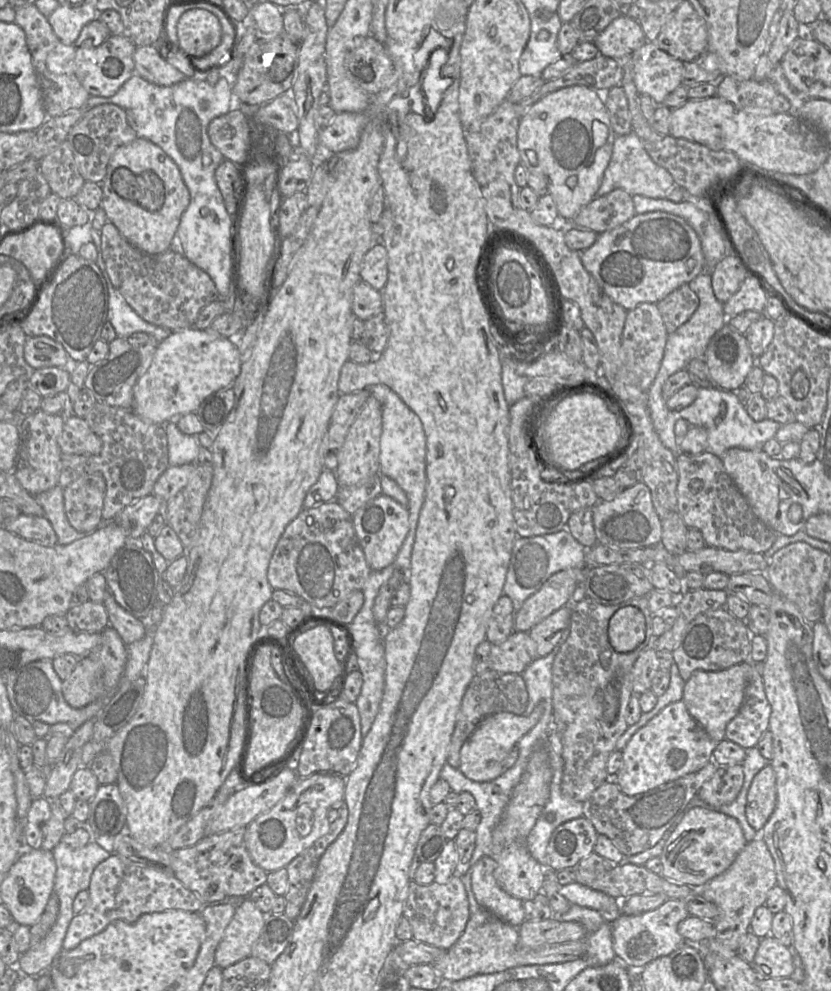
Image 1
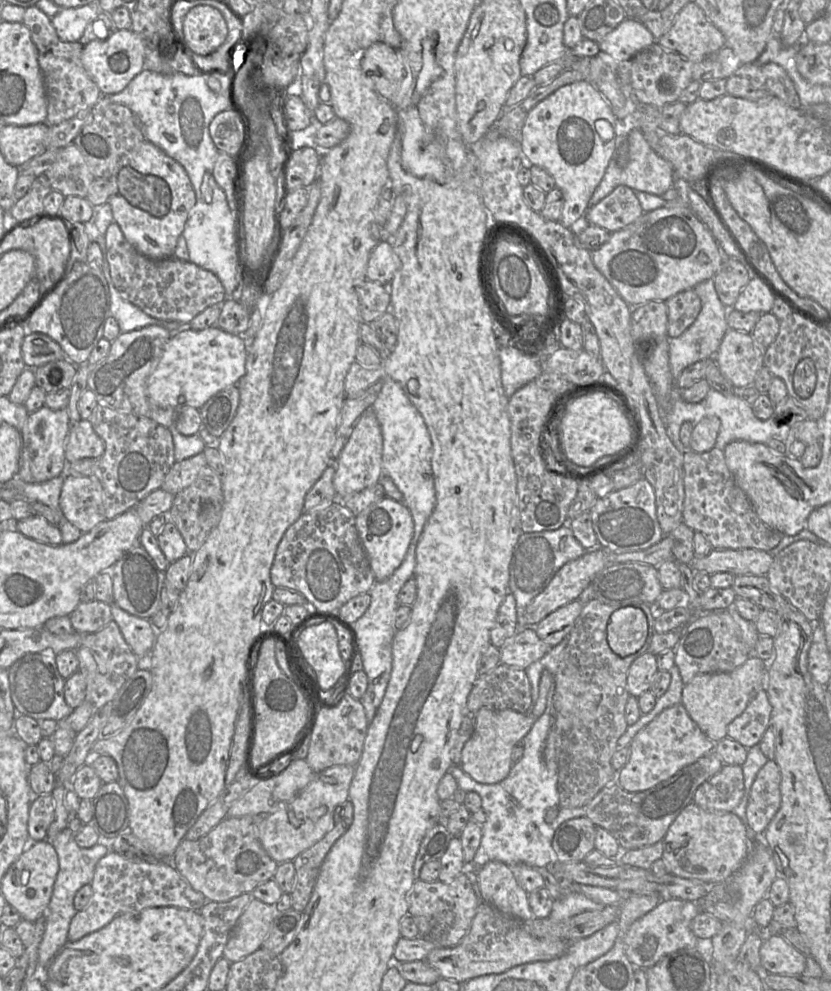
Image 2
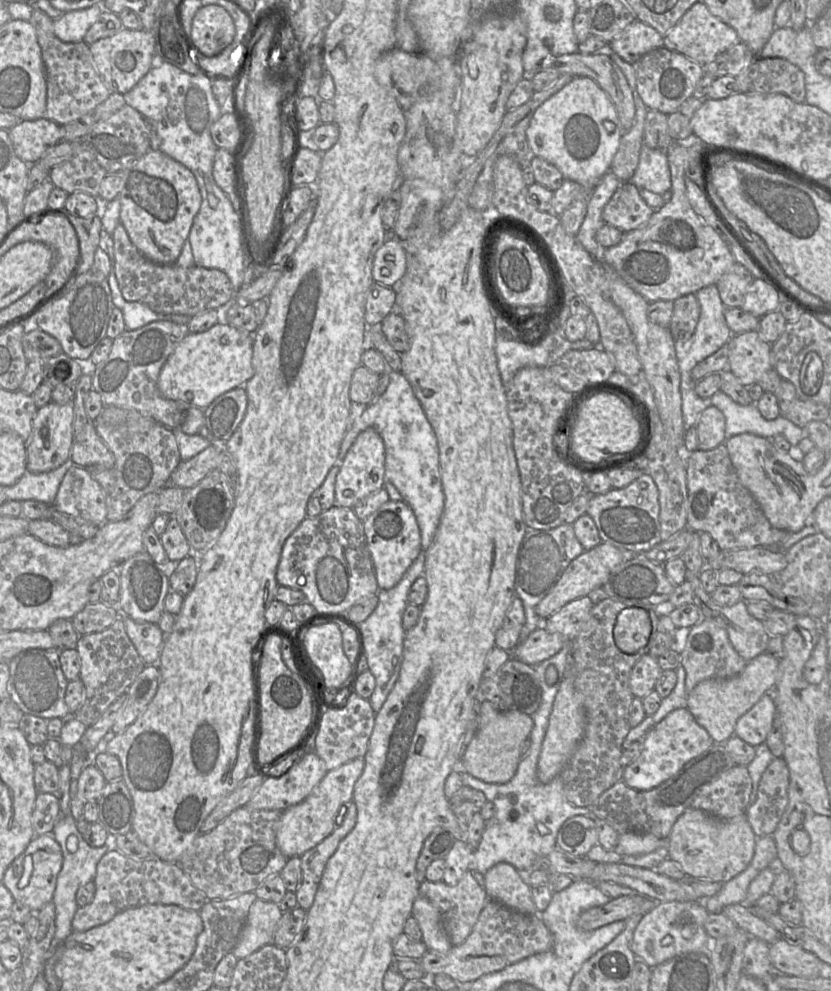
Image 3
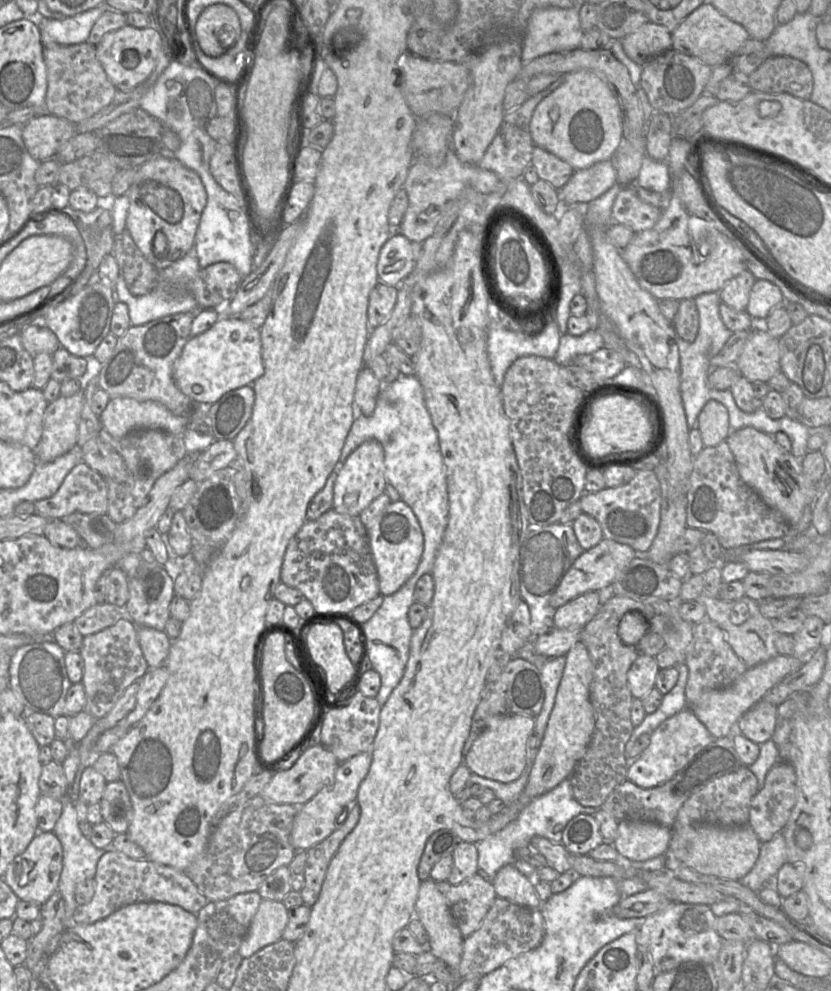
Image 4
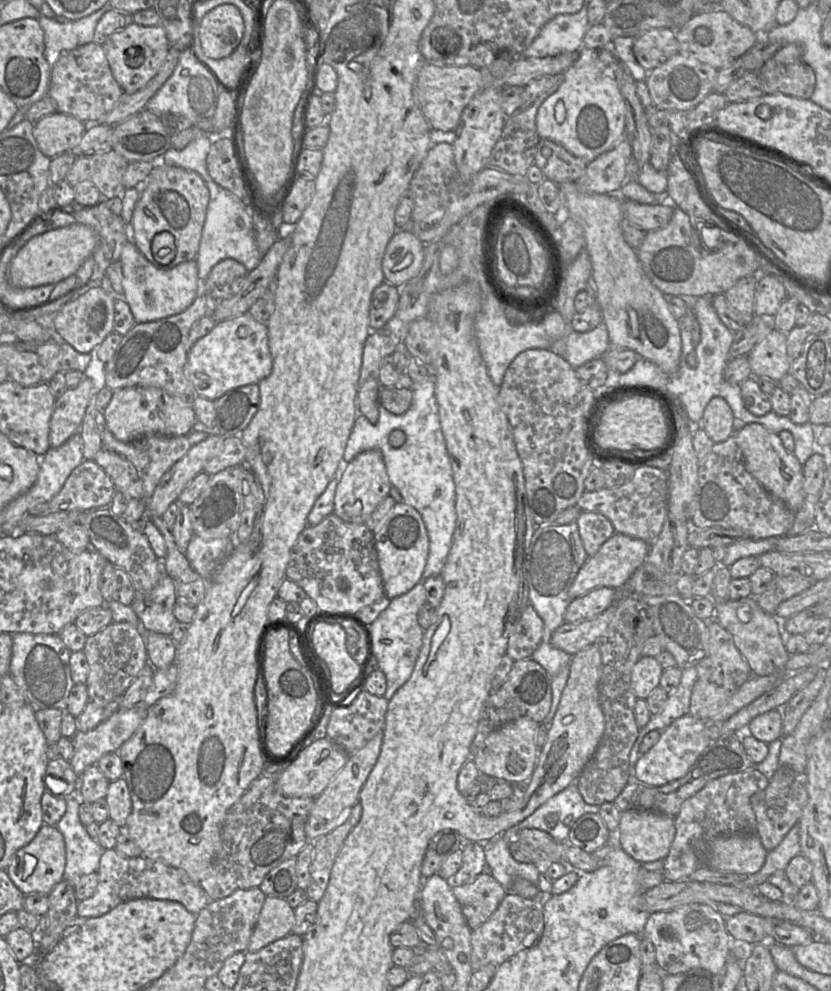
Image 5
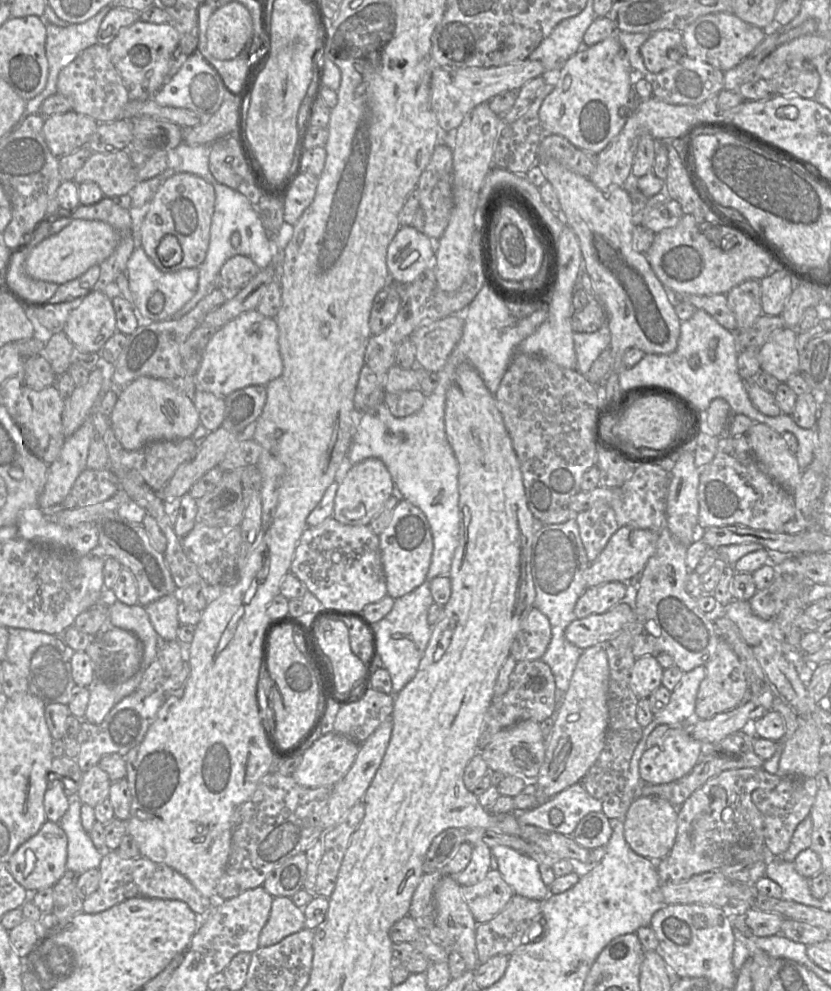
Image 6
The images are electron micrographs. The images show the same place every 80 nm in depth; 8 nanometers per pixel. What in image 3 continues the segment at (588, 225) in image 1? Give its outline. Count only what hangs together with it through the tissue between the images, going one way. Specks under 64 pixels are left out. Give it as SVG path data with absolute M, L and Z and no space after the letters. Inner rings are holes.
M623 182L603 210L605 224L631 232L646 224L654 213L631 182Z

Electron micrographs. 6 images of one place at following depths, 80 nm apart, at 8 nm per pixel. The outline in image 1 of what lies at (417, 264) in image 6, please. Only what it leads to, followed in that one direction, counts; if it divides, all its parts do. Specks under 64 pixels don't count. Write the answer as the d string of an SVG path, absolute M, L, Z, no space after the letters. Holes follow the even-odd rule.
M380 241L365 255L360 271L361 280L382 291L388 280L388 254Z

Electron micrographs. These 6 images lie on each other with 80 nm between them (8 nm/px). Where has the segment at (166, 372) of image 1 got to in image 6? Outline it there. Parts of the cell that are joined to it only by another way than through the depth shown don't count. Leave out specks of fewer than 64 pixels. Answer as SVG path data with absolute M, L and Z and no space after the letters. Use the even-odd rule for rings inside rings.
M256 309L241 313L219 328L208 342L194 376L196 391L225 397L248 386L266 386L283 373L278 337L275 319L263 316Z

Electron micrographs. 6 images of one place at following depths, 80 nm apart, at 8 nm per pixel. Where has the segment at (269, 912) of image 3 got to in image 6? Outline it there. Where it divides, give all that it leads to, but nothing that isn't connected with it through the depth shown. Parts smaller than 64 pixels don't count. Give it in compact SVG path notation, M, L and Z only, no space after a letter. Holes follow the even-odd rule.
M274 897L269 918L260 932L259 947L274 945L286 936L299 932L304 928L305 915L303 909L297 907L290 897Z

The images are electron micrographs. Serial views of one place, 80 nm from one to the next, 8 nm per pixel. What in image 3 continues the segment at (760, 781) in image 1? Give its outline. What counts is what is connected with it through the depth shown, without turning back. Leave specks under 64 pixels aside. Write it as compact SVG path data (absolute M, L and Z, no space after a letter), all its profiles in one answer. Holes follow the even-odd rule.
M783 757L774 758L758 784L756 800L746 810L746 818L756 837L772 835L788 805L789 769Z

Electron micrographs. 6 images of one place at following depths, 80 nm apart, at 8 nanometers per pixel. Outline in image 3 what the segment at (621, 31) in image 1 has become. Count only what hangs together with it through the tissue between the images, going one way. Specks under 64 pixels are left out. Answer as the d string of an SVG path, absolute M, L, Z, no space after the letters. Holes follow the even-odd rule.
M636 19L608 43L612 52L635 64L643 55L664 46L664 37L653 27Z

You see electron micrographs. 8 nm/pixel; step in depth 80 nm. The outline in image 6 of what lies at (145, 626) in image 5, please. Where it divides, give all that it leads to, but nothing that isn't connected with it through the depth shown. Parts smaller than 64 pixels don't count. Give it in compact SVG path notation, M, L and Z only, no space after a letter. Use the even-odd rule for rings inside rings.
M171 594L145 606L152 626L163 640L177 640L177 631L181 624L178 619L179 603L179 594Z

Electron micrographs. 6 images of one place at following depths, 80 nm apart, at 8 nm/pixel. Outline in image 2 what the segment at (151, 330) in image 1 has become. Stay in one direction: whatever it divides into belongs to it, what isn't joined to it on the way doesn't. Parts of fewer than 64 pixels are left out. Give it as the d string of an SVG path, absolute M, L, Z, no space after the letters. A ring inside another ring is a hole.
M107 256L103 260L101 269L110 291L110 314L117 320L121 332L130 332L149 325L158 325L169 331L173 331L177 330L181 324L189 324L160 320L149 316L139 307L121 297L112 281Z

